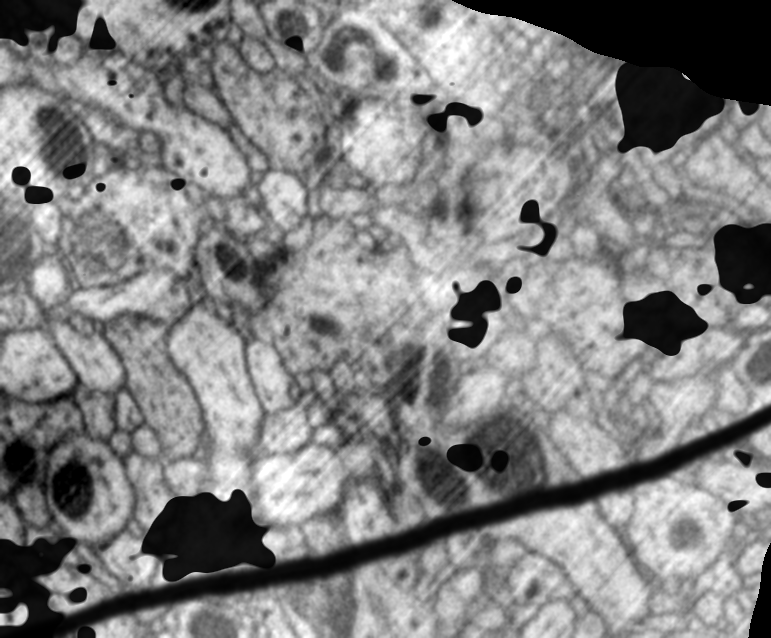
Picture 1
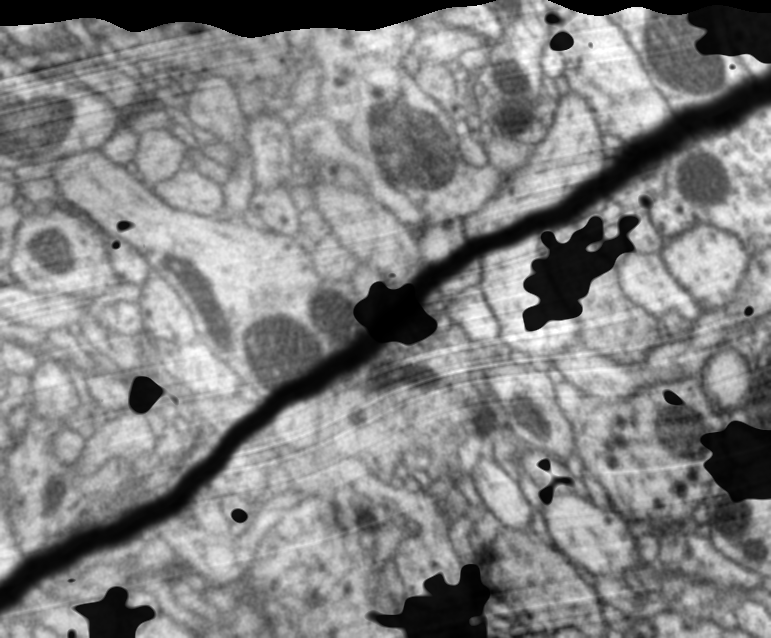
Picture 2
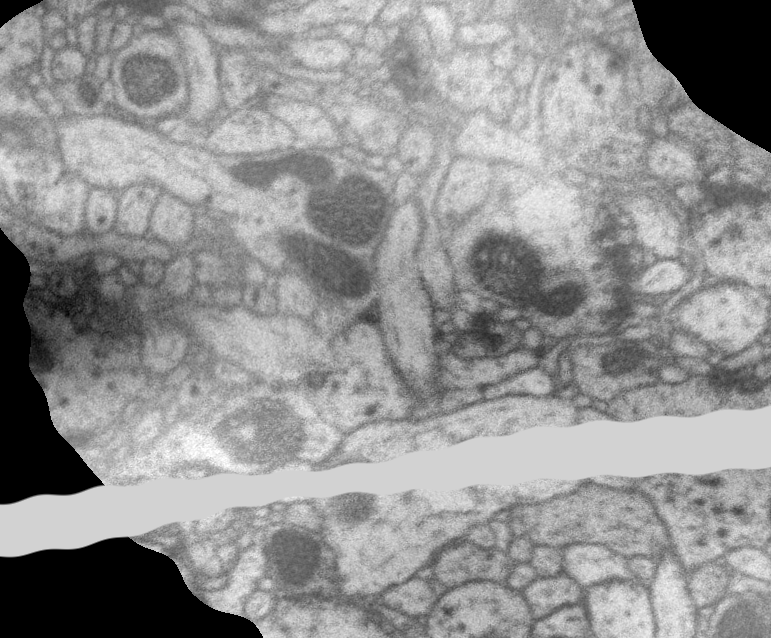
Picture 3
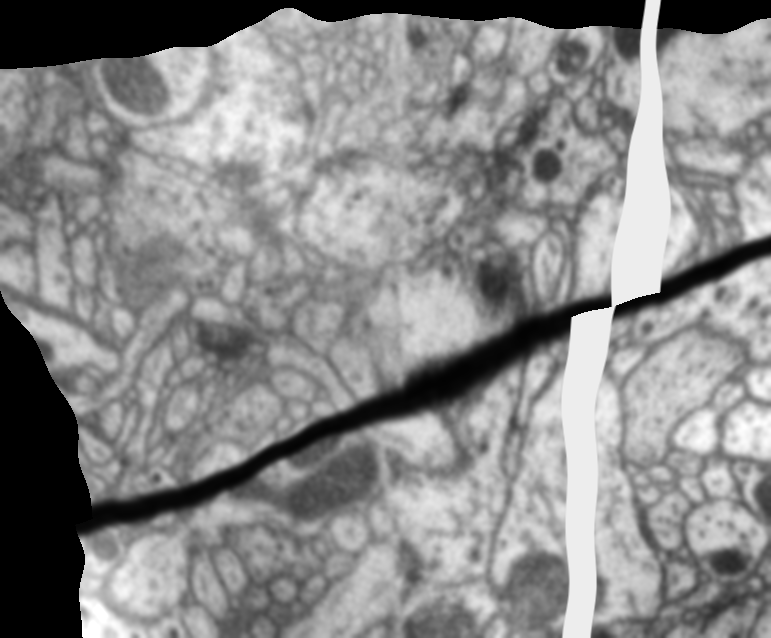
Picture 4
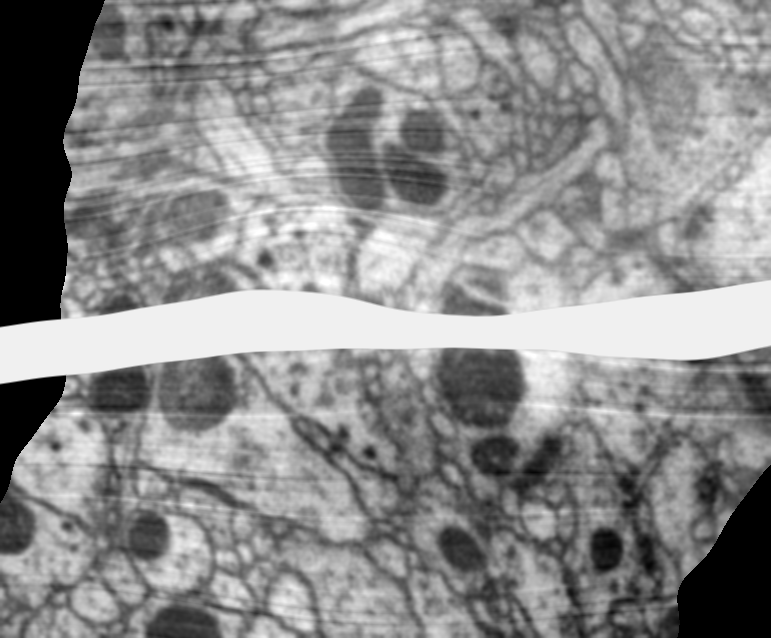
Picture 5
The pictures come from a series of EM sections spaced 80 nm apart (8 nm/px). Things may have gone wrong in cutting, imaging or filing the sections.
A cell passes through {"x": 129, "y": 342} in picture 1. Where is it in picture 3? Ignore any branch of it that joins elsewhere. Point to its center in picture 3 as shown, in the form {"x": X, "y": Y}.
{"x": 626, "y": 523}

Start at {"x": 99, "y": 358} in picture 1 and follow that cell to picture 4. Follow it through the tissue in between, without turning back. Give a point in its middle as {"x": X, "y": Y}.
{"x": 699, "y": 437}

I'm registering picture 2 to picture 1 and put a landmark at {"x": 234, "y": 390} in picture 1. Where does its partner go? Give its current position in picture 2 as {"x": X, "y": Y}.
{"x": 511, "y": 299}

